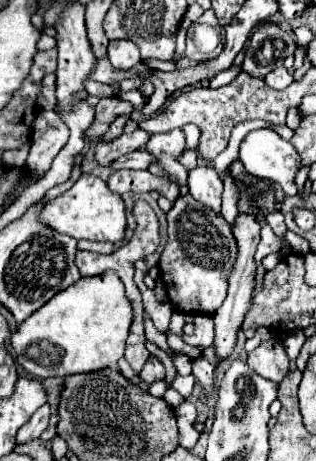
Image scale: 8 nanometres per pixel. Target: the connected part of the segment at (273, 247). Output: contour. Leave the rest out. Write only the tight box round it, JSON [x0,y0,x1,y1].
[254,225,287,267]

